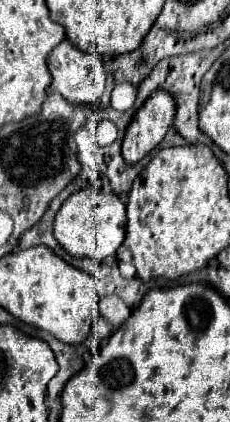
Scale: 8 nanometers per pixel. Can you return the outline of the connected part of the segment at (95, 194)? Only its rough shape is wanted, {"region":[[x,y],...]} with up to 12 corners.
{"region":[[80,189],[56,213],[70,255],[104,261],[126,237],[126,205]]}

